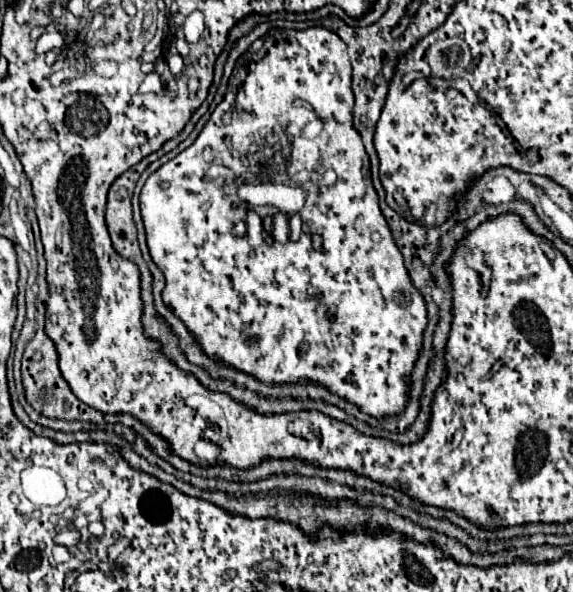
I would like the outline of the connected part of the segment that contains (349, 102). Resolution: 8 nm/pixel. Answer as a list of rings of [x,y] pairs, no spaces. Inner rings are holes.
[[[313,26],[307,30],[293,30],[291,38],[281,38],[277,40],[273,46],[269,46],[267,50],[259,52],[259,48],[263,46],[263,38],[255,40],[249,50],[243,54],[243,62],[249,62],[247,68],[247,76],[243,78],[243,82],[239,86],[229,86],[225,92],[225,98],[221,100],[221,104],[215,108],[215,112],[211,114],[209,122],[205,124],[205,128],[201,130],[201,134],[197,136],[197,140],[183,150],[181,154],[177,154],[173,160],[165,162],[157,172],[153,172],[139,196],[141,202],[141,218],[143,218],[143,226],[145,226],[145,234],[147,234],[147,246],[149,246],[149,254],[153,258],[153,262],[159,266],[159,270],[163,272],[165,278],[165,288],[161,292],[161,298],[165,302],[165,306],[169,306],[175,316],[187,326],[187,330],[191,332],[191,336],[195,338],[197,346],[201,348],[201,352],[219,362],[221,366],[231,366],[235,370],[241,370],[261,382],[271,382],[271,384],[299,384],[299,382],[315,382],[319,386],[325,386],[327,390],[331,390],[333,394],[337,394],[339,398],[355,404],[363,414],[373,416],[373,418],[385,418],[385,416],[399,416],[407,402],[409,402],[409,388],[411,388],[411,372],[417,364],[417,358],[423,350],[423,332],[427,328],[427,304],[423,294],[413,286],[411,276],[403,264],[403,256],[399,252],[395,238],[387,226],[387,220],[379,208],[379,196],[377,190],[373,188],[371,182],[371,164],[369,164],[369,156],[365,152],[363,140],[359,136],[359,132],[353,126],[353,104],[355,104],[355,96],[353,96],[353,86],[351,86],[351,64],[349,64],[349,56],[347,56],[347,48],[345,42],[329,28],[323,26]],[[249,54],[257,54],[257,60],[251,60]],[[299,98],[305,100],[307,104],[311,104],[311,110],[307,108],[297,108],[291,106],[291,102]],[[321,116],[325,118],[325,128],[321,130],[321,134],[313,140],[303,140],[301,138],[301,130],[303,126],[315,118]],[[213,162],[221,162],[225,166],[231,166],[235,170],[235,174],[243,174],[243,172],[253,172],[257,176],[265,176],[265,174],[275,174],[279,172],[279,168],[287,174],[293,176],[303,168],[333,168],[337,172],[337,182],[333,186],[325,186],[325,188],[315,188],[315,192],[309,194],[307,204],[301,208],[301,216],[303,216],[303,234],[297,242],[273,242],[271,246],[263,244],[263,250],[251,248],[249,242],[245,238],[235,238],[231,234],[231,224],[235,220],[246,220],[247,214],[254,209],[264,219],[267,216],[273,216],[279,209],[271,206],[253,207],[247,202],[240,199],[237,194],[236,185],[232,186],[232,190],[228,190],[224,186],[225,179],[218,177],[215,180],[205,180],[205,174],[209,170],[209,166]],[[311,234],[319,234],[323,238],[323,246],[319,250],[313,248],[311,242]]]

